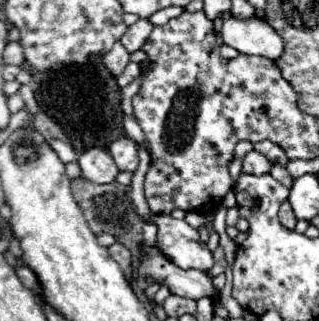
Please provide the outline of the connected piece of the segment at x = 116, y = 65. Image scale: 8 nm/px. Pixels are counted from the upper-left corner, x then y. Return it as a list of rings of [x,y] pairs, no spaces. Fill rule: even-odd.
[[[116,43],[114,49],[110,49],[110,51],[102,57],[102,61],[104,61],[104,65],[108,67],[108,71],[110,71],[114,77],[120,77],[122,71],[124,71],[124,67],[126,67],[128,61],[130,61],[130,53],[124,49],[122,43]]]

